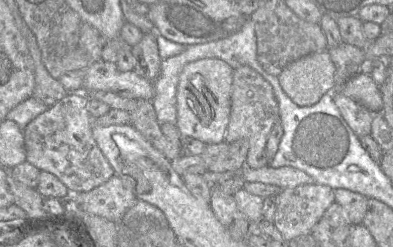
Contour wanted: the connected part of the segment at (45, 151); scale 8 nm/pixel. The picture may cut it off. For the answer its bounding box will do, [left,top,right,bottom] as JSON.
[23,92,115,193]

